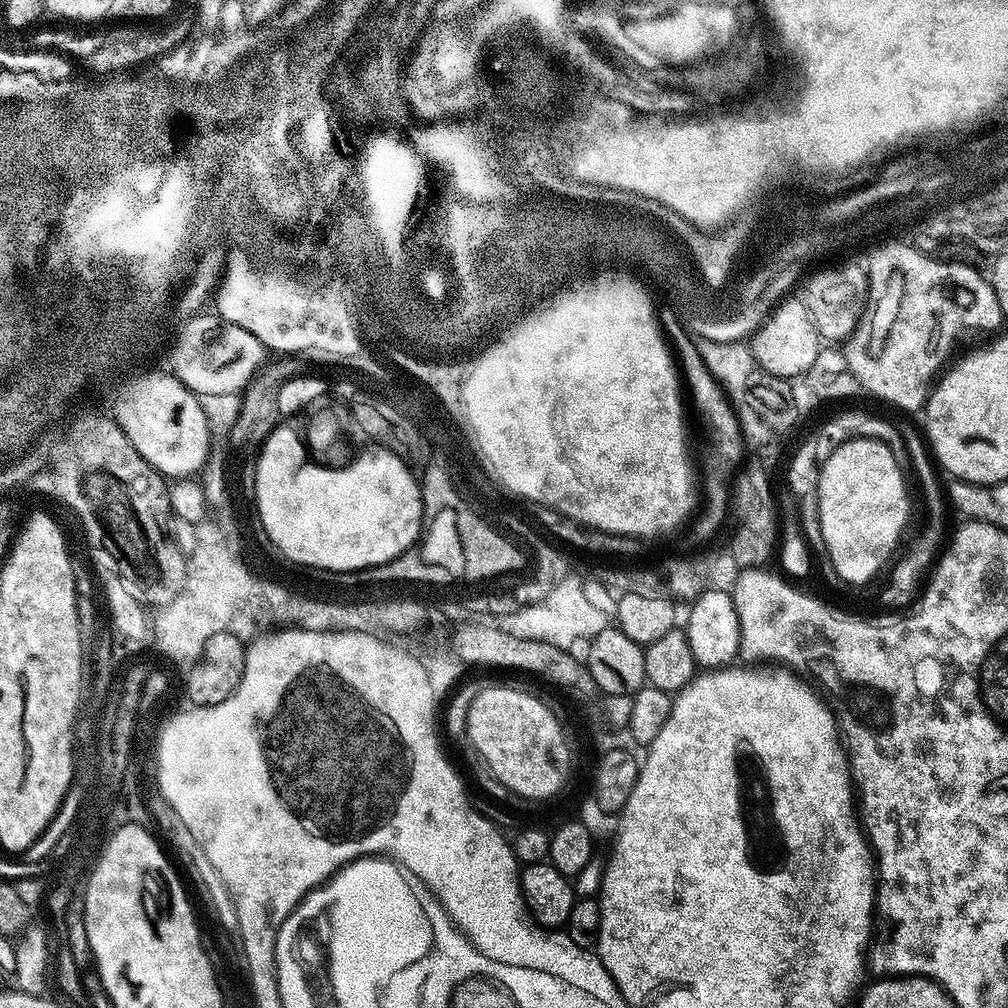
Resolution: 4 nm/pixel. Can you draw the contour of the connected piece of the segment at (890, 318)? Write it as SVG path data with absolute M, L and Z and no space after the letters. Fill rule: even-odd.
M906 250L902 254L900 266L894 266L890 270L882 300L870 301L866 312L868 333L865 336L849 336L843 352L848 360L849 370L856 375L865 393L868 391L870 395L901 408L901 413L914 414L912 412L919 413L928 403L928 393L932 391L938 373L945 367L944 359L951 354L952 347L956 344L956 335L967 328L995 333L995 328L1000 323L1005 323L1005 320L992 285L984 284L983 279L976 276L975 272L968 268L949 267L947 260L934 264L933 259L925 260L924 257Z

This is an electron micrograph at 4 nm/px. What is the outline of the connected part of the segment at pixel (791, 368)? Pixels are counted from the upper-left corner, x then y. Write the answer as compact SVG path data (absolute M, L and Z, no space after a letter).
M788 298L776 304L768 318L756 329L750 340L750 349L755 363L765 372L791 378L810 370L822 349L822 341L806 306L795 298Z

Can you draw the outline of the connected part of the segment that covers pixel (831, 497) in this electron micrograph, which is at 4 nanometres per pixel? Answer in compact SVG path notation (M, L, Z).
M866 437L847 440L822 461L816 509L828 551L826 560L832 563L835 575L861 580L868 586L880 567L893 559L891 552L908 524L908 488L904 480L906 473L881 440Z

